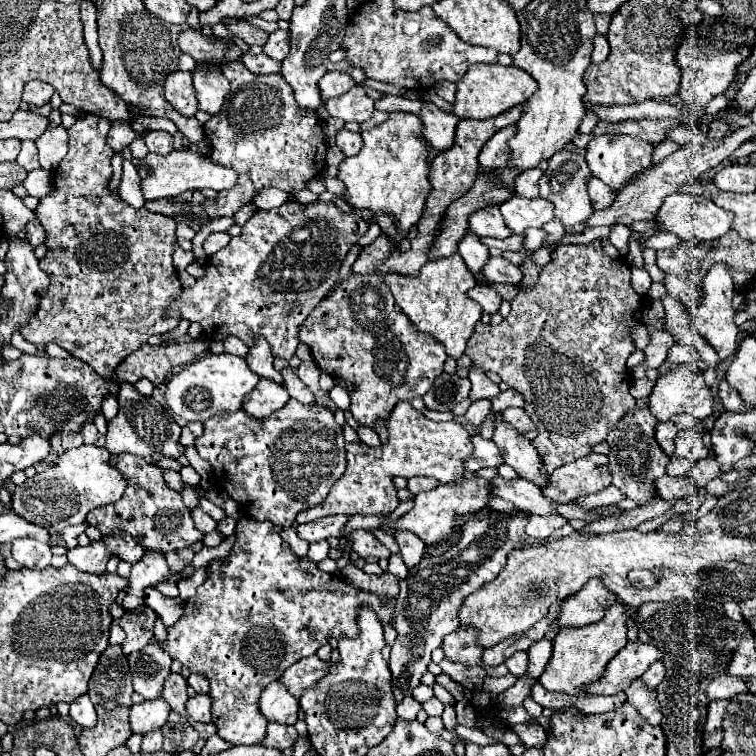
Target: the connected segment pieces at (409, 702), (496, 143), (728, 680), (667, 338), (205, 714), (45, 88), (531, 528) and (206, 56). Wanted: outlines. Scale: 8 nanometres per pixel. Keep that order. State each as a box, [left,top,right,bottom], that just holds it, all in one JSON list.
[[396,696,422,720],[478,126,514,168],[706,674,748,700],[632,322,674,378],[186,694,212,722],[22,80,54,108],[525,512,564,539],[178,28,226,60]]

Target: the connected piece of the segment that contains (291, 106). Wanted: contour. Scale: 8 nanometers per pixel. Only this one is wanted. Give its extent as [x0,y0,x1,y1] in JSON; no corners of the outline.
[202,60,328,220]

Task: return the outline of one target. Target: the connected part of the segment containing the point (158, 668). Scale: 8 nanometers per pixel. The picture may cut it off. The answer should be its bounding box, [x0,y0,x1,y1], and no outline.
[128,644,172,700]

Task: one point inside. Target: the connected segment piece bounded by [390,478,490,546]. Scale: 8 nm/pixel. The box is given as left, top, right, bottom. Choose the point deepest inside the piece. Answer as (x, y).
(433, 518)

